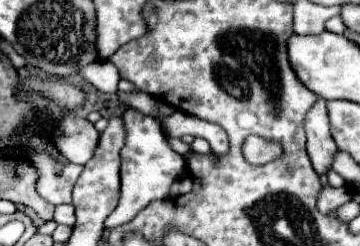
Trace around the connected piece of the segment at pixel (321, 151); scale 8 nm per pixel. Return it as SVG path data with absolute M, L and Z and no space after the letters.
M323 98L309 110L305 118L305 132L307 132L307 154L317 174L327 174L333 166L333 158L339 152L331 132L329 132L329 118L327 118L327 102Z

